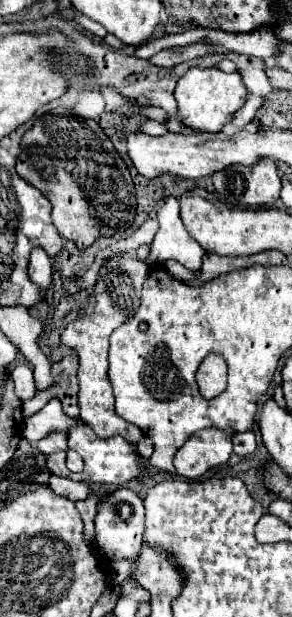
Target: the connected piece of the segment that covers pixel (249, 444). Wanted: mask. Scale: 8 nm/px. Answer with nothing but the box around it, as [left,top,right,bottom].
[233,431,255,457]

